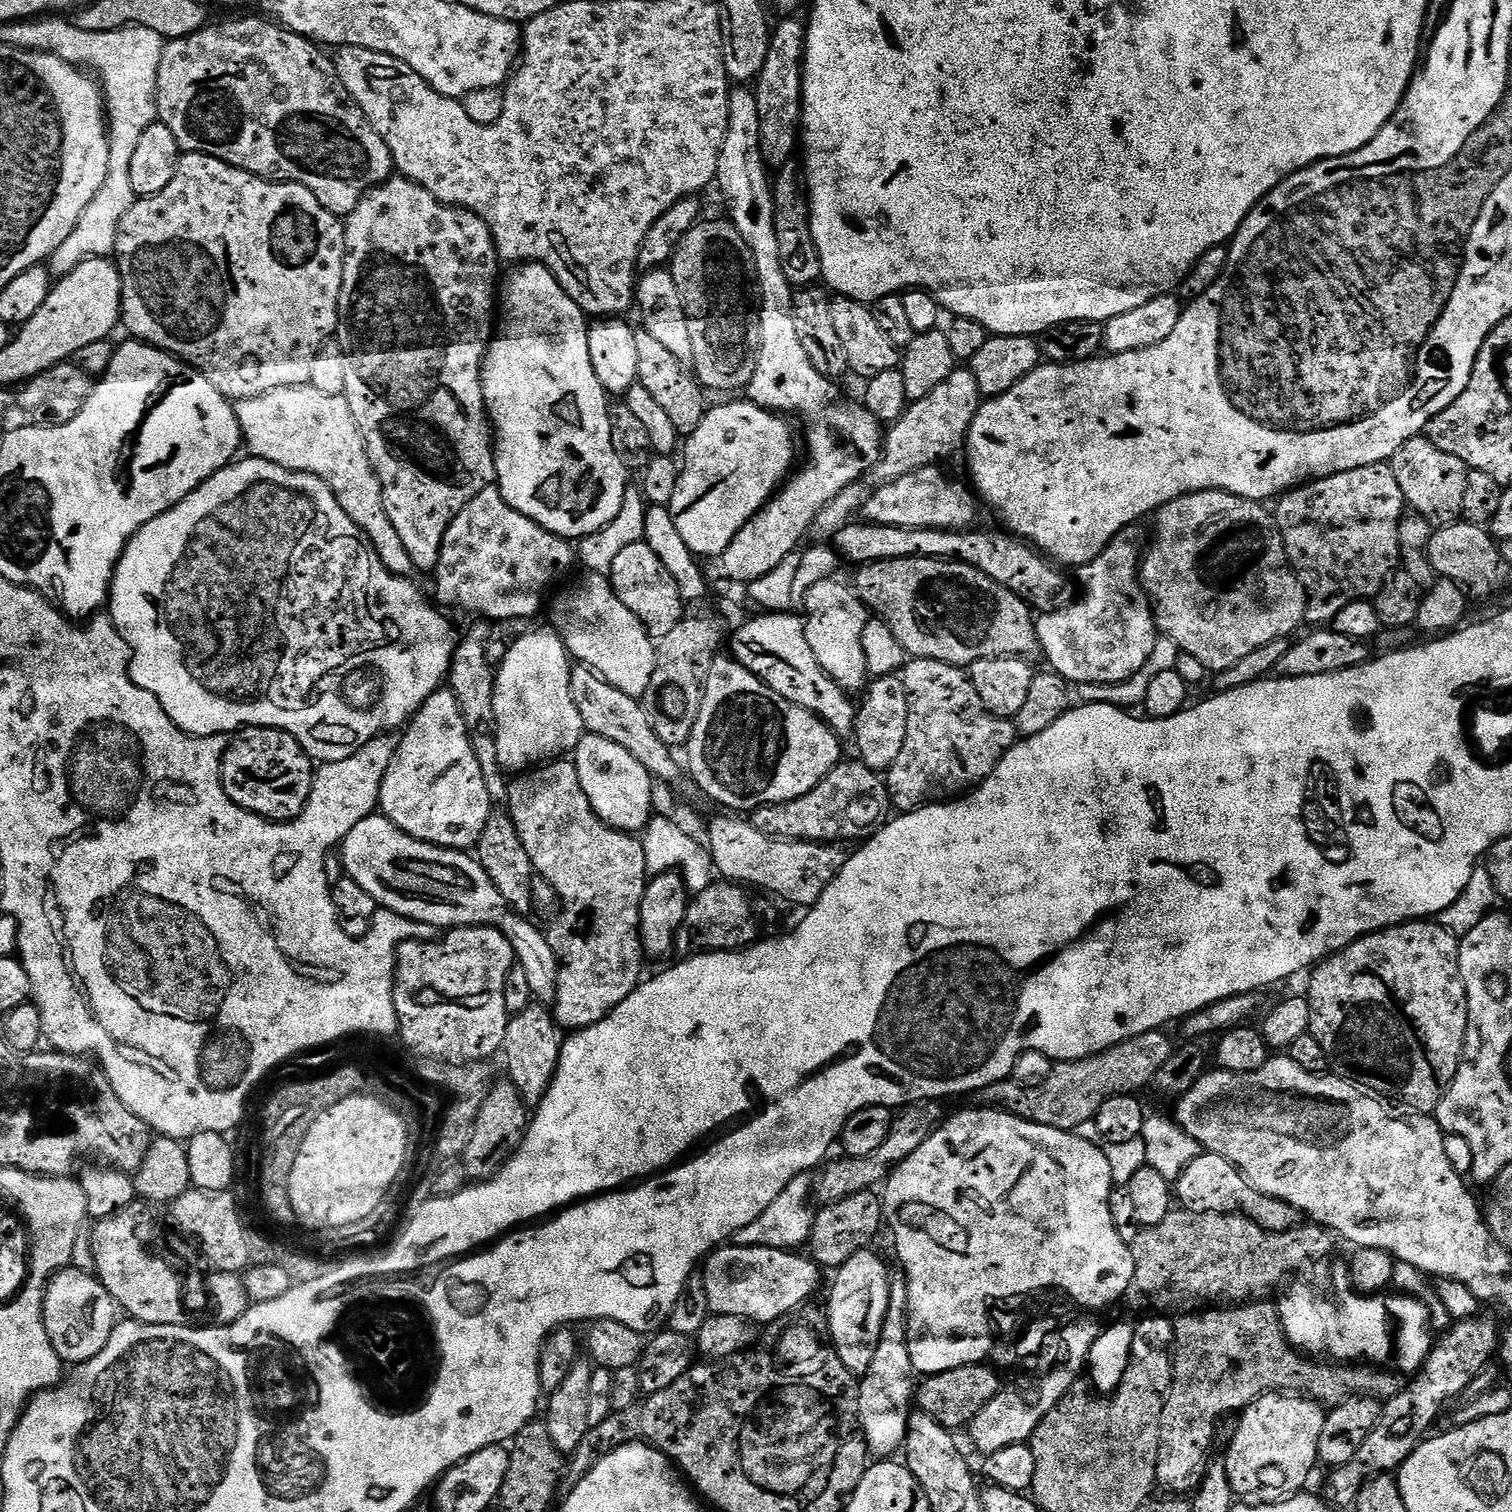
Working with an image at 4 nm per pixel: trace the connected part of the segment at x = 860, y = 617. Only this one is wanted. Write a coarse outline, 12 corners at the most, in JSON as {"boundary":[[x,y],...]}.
{"boundary":[[840,578],[806,601],[806,642],[849,694],[869,683],[870,613]]}

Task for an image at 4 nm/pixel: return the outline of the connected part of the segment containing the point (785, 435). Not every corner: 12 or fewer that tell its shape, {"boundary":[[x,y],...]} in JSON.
{"boundary":[[741,398],[686,438],[666,507],[723,557],[789,477],[783,415]]}

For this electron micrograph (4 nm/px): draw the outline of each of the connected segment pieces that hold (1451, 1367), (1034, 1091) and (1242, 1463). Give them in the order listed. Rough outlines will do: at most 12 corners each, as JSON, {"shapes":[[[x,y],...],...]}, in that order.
{"shapes":[[[1453,1323],[1381,1407],[1358,1454],[1331,1469],[1327,1503],[1351,1509],[1395,1473],[1451,1400],[1493,1363],[1498,1324]],[[1164,1030],[1053,1063],[975,1103],[1075,1132],[1106,1098],[1140,1094],[1174,1051]],[[1268,1392],[1222,1463],[1241,1501],[1278,1504],[1318,1468],[1325,1409]]]}

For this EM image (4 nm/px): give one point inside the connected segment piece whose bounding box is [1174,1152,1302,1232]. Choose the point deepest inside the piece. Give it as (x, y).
(1211, 1183)

